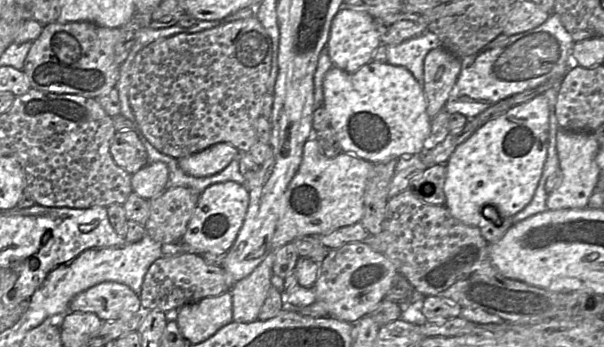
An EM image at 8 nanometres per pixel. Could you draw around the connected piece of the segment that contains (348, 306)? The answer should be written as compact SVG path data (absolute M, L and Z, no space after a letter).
M365 241L352 242L328 252L319 266L314 292L316 300L327 310L327 317L354 324L384 300L398 276L402 275L384 255Z

